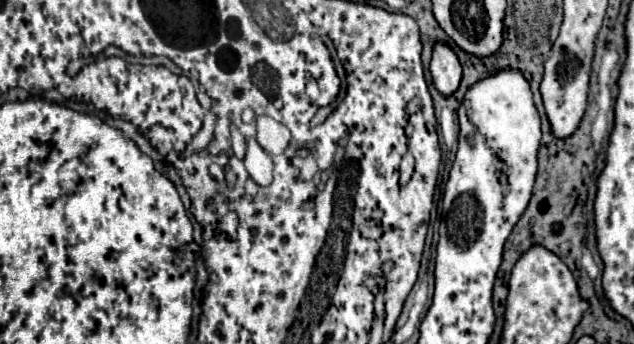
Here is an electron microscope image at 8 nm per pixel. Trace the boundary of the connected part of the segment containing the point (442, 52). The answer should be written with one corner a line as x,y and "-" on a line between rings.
436,44
432,52
432,80
442,96
452,96
462,80
462,68
456,54
446,44

